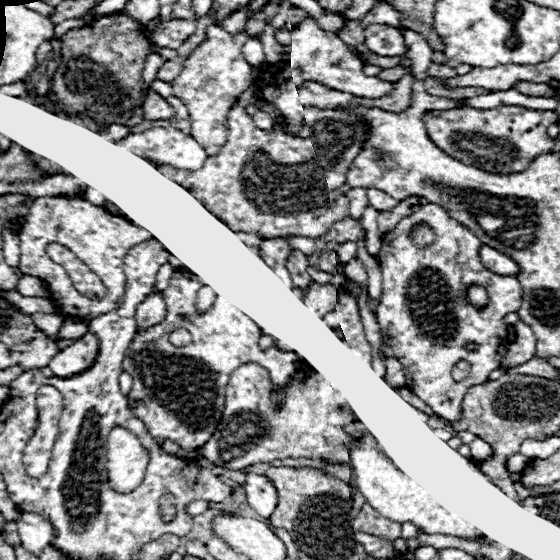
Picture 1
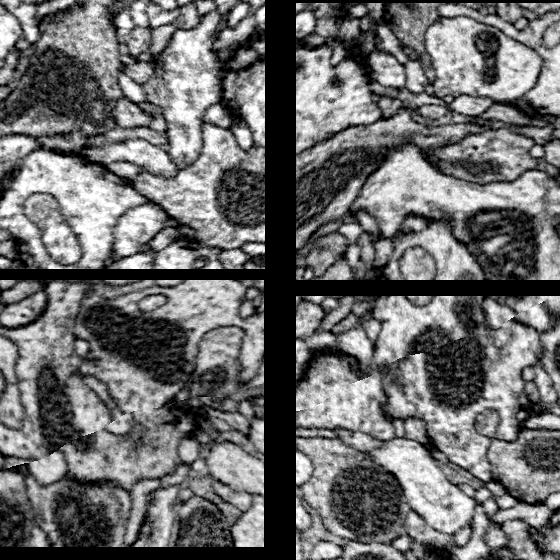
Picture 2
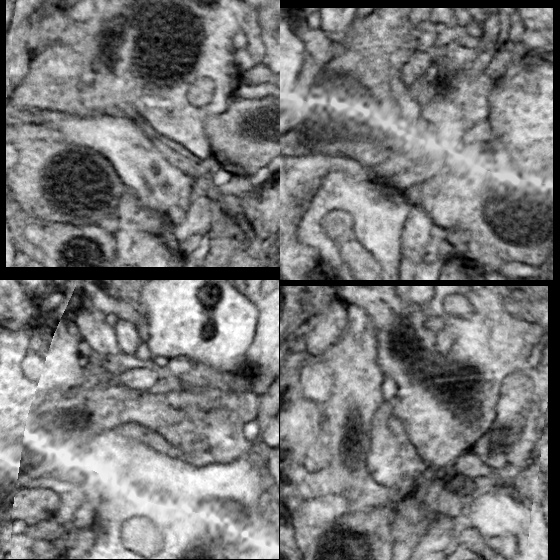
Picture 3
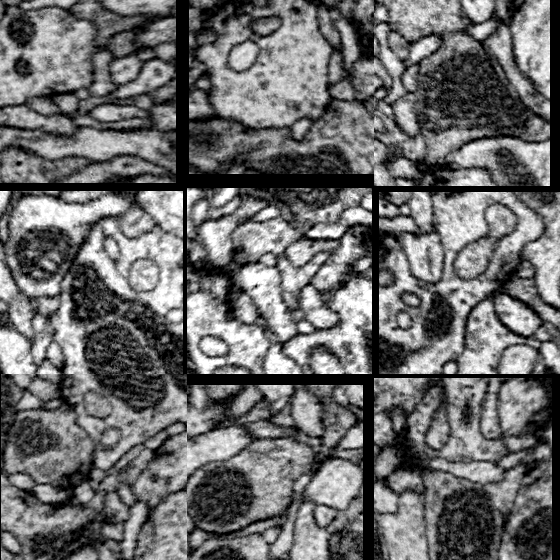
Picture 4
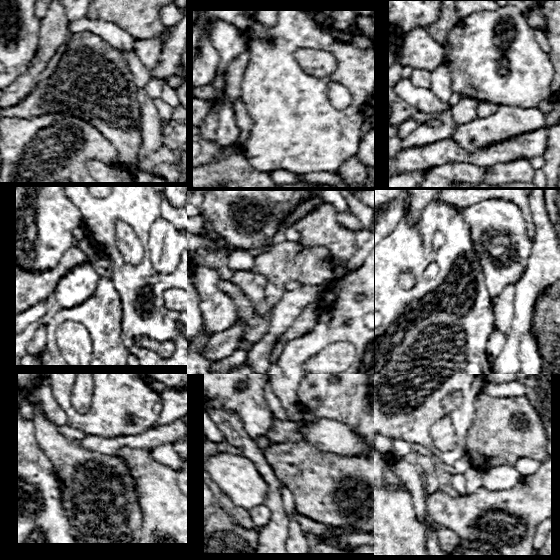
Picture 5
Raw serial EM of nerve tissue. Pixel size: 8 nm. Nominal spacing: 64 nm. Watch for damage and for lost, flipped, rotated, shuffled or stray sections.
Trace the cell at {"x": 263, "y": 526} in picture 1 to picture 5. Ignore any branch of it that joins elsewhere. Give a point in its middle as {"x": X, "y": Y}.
{"x": 238, "y": 477}

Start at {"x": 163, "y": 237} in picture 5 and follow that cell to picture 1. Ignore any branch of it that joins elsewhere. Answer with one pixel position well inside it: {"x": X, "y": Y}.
{"x": 152, "y": 313}

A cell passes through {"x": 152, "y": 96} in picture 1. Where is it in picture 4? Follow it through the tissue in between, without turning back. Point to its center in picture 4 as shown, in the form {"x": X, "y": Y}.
{"x": 404, "y": 114}

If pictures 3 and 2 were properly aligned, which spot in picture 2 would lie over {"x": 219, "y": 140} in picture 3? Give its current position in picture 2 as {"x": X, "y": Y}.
{"x": 504, "y": 466}

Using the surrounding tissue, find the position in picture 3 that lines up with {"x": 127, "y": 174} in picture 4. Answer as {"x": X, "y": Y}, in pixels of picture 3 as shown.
{"x": 129, "y": 443}

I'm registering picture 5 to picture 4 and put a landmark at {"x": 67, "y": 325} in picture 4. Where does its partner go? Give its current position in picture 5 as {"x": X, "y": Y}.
{"x": 481, "y": 319}

